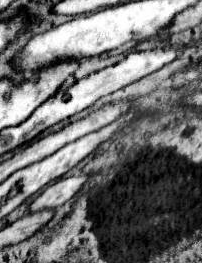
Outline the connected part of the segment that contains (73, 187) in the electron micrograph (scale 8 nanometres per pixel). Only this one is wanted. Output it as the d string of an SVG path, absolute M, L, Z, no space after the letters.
M71 175L71 177L55 181L53 185L45 187L45 191L29 205L29 213L37 213L37 211L43 211L43 209L57 209L57 207L61 207L63 203L67 203L81 189L81 185L87 179L89 179L87 175L83 175L83 177L81 175Z

